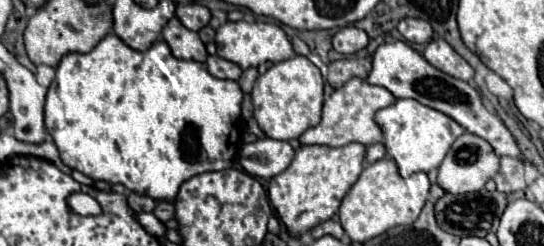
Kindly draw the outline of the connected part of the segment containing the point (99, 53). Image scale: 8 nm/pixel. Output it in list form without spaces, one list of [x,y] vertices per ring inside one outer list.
[[[107,34],[91,52],[87,54],[65,54],[57,66],[57,76],[49,86],[47,92],[47,102],[45,102],[45,128],[53,142],[59,148],[61,160],[73,168],[79,170],[83,174],[87,174],[93,180],[105,180],[111,184],[123,184],[127,190],[133,190],[137,194],[147,194],[155,200],[167,200],[173,202],[175,194],[179,192],[179,186],[203,172],[211,172],[211,170],[225,170],[231,166],[231,160],[235,158],[237,150],[239,150],[239,136],[241,136],[241,128],[239,128],[239,120],[241,120],[241,100],[243,100],[243,92],[239,88],[237,82],[233,80],[219,80],[213,78],[207,72],[207,66],[201,62],[193,62],[193,60],[179,60],[171,54],[169,46],[165,42],[155,42],[149,50],[139,52],[129,48],[119,36],[115,34]]]

